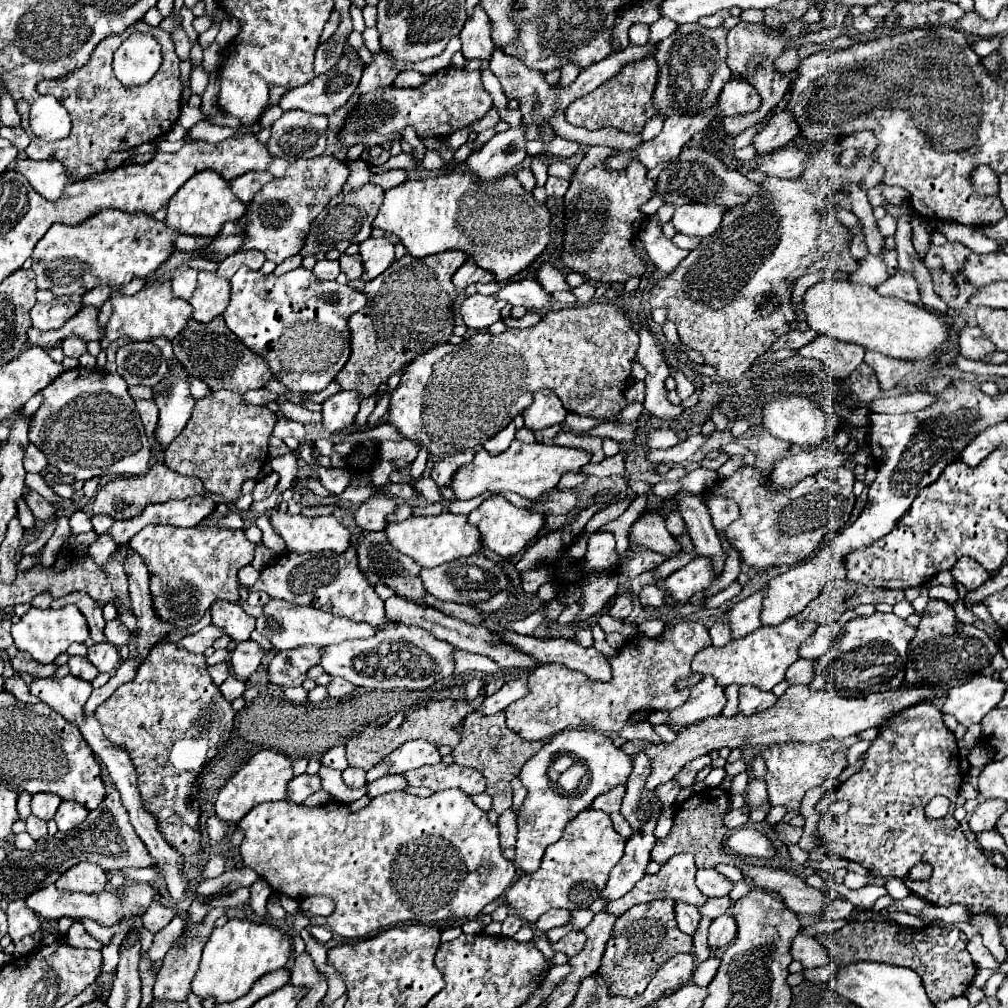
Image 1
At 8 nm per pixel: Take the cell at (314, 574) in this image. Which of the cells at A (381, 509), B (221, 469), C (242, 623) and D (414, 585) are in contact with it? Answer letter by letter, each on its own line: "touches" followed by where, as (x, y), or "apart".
A: apart
B: apart
C: apart
D: touches (363, 569)

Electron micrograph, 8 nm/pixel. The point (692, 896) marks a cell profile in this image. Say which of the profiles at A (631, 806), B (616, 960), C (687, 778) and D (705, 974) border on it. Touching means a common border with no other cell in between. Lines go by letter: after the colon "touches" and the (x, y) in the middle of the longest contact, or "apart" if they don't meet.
A: touches (628, 890)
B: touches (646, 902)
C: apart
D: apart

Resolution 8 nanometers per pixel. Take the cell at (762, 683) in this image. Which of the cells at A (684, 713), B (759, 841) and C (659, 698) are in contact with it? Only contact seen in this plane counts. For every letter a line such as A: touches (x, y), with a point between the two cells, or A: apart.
A: touches (715, 679)
B: apart
C: touches (695, 655)

